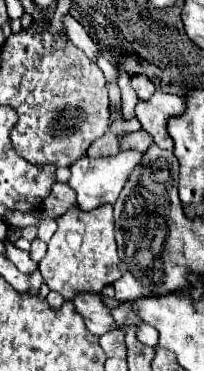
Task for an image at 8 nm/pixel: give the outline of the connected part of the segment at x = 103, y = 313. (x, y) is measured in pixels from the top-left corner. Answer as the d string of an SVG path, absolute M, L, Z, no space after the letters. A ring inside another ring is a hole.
M78 293L78 297L74 297L74 307L84 317L90 333L102 335L102 329L106 327L108 317L110 317L110 327L118 329L118 323L114 321L112 311L108 309L108 305L104 305L104 301L100 299L100 295Z

